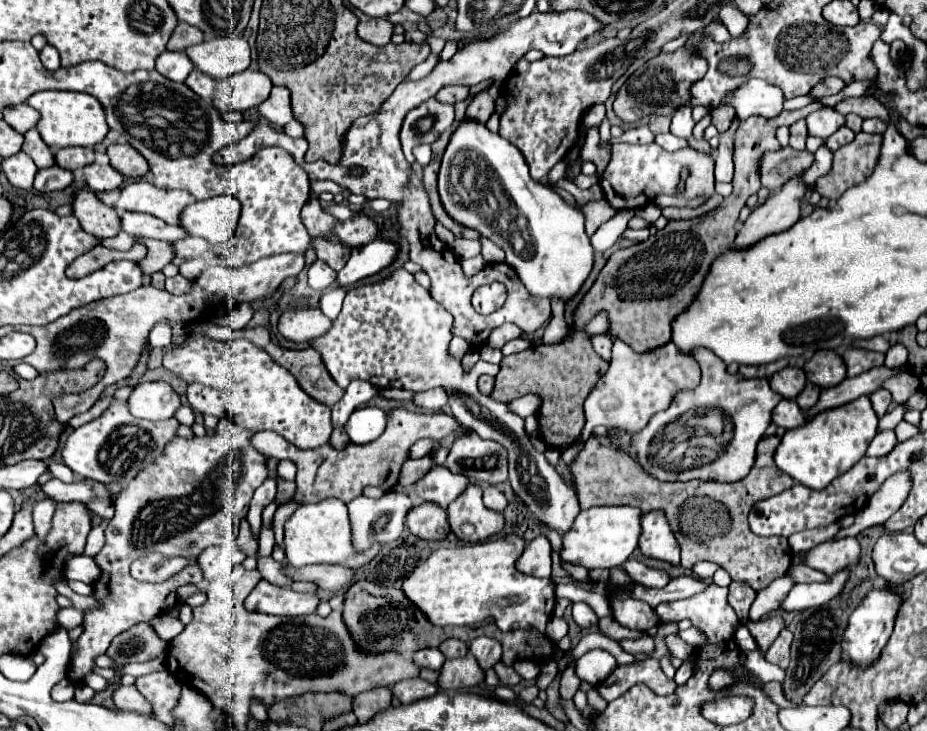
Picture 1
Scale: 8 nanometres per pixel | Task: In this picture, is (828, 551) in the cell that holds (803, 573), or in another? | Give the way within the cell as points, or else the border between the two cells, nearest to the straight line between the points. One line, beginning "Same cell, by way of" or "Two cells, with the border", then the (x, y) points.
Two cells, with the border (806, 565), (810, 566), (811, 568), (814, 568), (815, 570), (820, 570), (821, 572), (824, 572), (825, 574), (827, 574), (827, 576), (830, 577)

